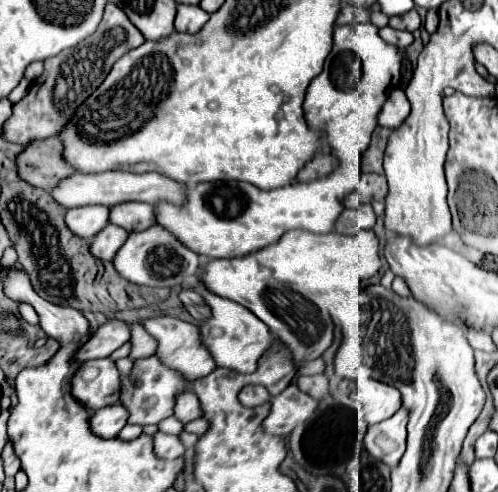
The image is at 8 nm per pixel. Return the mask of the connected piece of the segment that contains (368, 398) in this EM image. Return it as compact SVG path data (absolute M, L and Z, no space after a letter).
M374 378L360 380L358 394L360 394L366 424L376 424L390 418L402 406L400 392L394 386L388 386Z

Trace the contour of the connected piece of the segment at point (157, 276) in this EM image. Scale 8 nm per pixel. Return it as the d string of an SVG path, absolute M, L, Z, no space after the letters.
M154 224L142 232L130 232L124 246L114 256L114 266L126 280L142 286L156 286L156 288L174 288L184 284L188 278L196 276L200 268L200 256L184 246L170 230Z

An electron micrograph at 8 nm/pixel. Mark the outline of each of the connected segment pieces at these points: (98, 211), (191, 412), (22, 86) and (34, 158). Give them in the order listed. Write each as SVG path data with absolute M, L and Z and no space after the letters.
M82 206L82 208L70 208L66 212L66 224L68 228L82 238L92 240L98 230L102 230L110 222L110 208L104 206Z
M184 388L182 392L176 394L174 400L174 416L184 424L194 418L200 418L200 408L198 408L198 398L194 396L192 388Z
M22 78L20 80L20 84L10 92L10 96L8 96L8 100L12 102L12 104L16 104L18 100L22 100L24 96L26 96L26 92L28 92L28 88L30 88L30 82L26 80L26 78Z
M40 140L30 144L18 156L18 172L28 184L52 192L60 180L72 176L76 170L64 160L64 144L54 140Z

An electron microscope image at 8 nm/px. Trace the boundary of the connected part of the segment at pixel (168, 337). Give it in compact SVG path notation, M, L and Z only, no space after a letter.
M158 316L158 318L144 320L142 326L158 340L158 358L160 358L160 362L170 370L180 372L186 382L194 382L194 380L206 376L216 366L210 352L202 346L200 336L198 336L198 328L194 324L182 322L182 320L172 318L172 316Z

